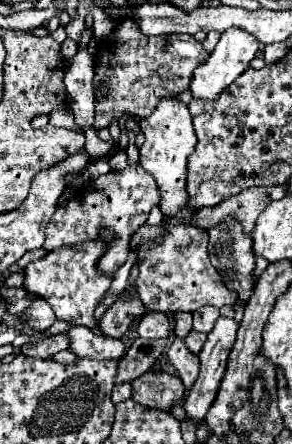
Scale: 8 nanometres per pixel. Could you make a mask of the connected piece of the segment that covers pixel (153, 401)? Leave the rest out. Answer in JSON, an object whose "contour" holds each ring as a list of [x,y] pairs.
{"contour":[[[167,373],[149,375],[147,381],[145,375],[141,375],[131,383],[131,389],[133,389],[133,397],[131,397],[133,401],[163,411],[169,411],[175,403],[183,401],[185,395],[185,387],[181,379]]]}

